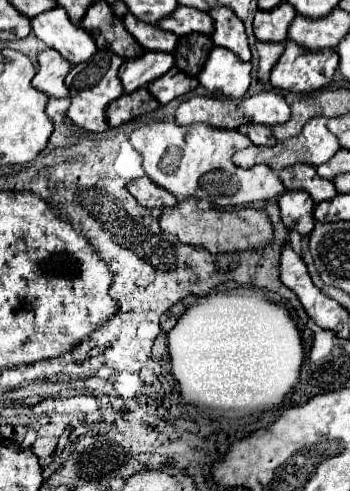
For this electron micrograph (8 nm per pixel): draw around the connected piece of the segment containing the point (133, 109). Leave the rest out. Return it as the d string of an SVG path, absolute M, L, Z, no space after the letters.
M135 90L131 94L123 94L121 98L113 100L109 106L107 106L107 120L109 120L109 126L121 126L145 112L151 112L159 106L159 102L145 90Z

